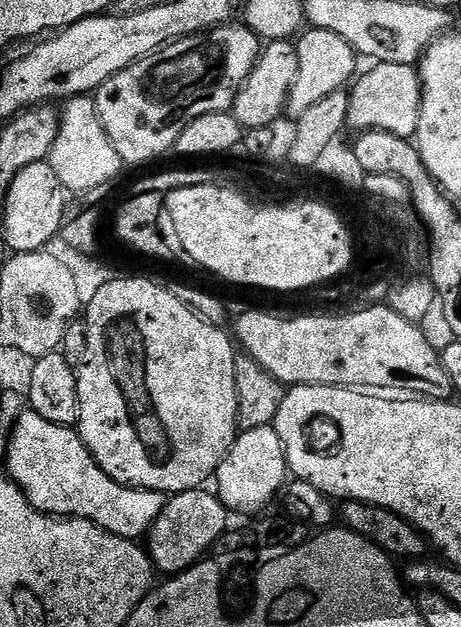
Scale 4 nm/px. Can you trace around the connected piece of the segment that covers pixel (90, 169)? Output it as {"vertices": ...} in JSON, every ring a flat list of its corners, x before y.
{"vertices":[[73,97,60,111,60,128,46,162,58,173,65,192,79,193,106,185,122,170,122,164,102,121,98,117,95,98]]}

